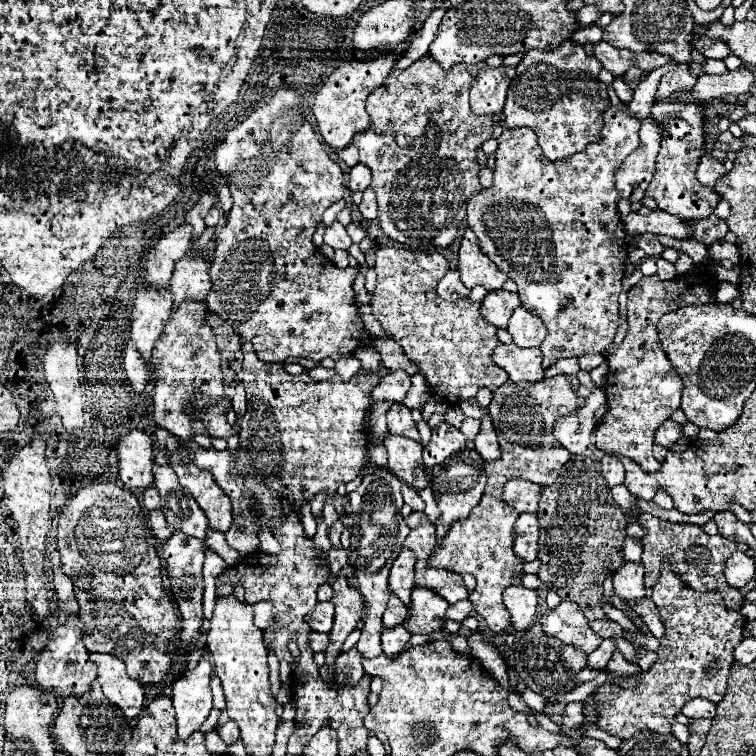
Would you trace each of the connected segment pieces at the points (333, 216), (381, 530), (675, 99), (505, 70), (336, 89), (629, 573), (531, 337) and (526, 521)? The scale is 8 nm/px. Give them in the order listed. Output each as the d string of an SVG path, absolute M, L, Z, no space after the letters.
M339 200L329 207L323 214L323 223L326 227L330 226L334 221L337 221L338 213L344 209L345 200Z
M382 469L372 475L366 475L362 485L348 495L352 513L354 513L354 527L352 527L352 537L350 537L350 543L352 543L350 561L358 577L358 589L366 603L366 621L364 621L362 637L356 649L362 653L362 657L368 657L368 659L382 655L380 629L382 629L382 613L390 597L388 573L390 573L394 559L398 557L402 549L404 537L408 537L410 533L410 529L404 523L404 517L400 515L400 509L404 505L400 487L402 487L402 481L396 475L392 475L388 469Z
M692 89L676 91L670 97L656 99L652 105L650 117L656 117L662 127L662 143L656 161L656 173L652 183L646 189L646 197L652 197L658 203L658 209L680 217L682 221L704 219L714 213L720 195L712 187L704 187L696 179L698 163L704 155L704 105L692 97Z
M484 67L472 81L470 109L476 115L502 117L508 85L514 77L514 67Z
M382 53L368 61L352 61L338 67L326 81L326 85L320 87L314 103L314 117L318 125L318 133L324 137L324 141L334 149L344 149L350 145L352 137L356 133L364 133L370 127L370 117L364 109L366 97L390 75L394 61L398 59L396 53Z
M626 561L616 573L614 573L614 591L620 595L620 599L640 599L644 597L644 567L640 563Z
M524 307L514 311L506 331L512 337L512 343L518 347L538 347L546 337L546 329L540 317L532 315L530 311L524 311Z
M522 513L516 521L514 553L524 561L534 561L538 553L538 519L534 513Z

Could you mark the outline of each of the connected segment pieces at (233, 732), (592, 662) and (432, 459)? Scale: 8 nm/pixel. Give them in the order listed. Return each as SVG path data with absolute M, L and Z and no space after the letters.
M228 721L226 725L220 725L220 727L218 727L218 735L222 737L222 741L224 741L226 745L232 745L232 743L238 741L240 731L238 731L238 727L236 727L234 721Z
M604 639L602 645L594 653L588 655L588 665L586 667L590 667L590 669L606 669L606 665L608 665L614 649L616 649L614 641L612 639Z
M446 421L432 429L432 439L424 447L424 465L434 467L442 463L448 455L458 453L466 447L466 437Z

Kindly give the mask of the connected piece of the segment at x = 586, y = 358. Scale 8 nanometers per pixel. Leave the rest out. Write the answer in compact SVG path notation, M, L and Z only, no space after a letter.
M582 355L582 357L580 357L580 367L582 367L584 371L592 371L592 369L596 369L602 361L604 361L604 355Z

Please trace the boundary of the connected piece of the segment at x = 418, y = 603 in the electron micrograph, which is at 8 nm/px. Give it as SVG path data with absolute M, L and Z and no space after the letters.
M414 587L412 591L412 615L404 621L404 627L412 635L432 635L444 627L444 613L448 601L426 587Z

